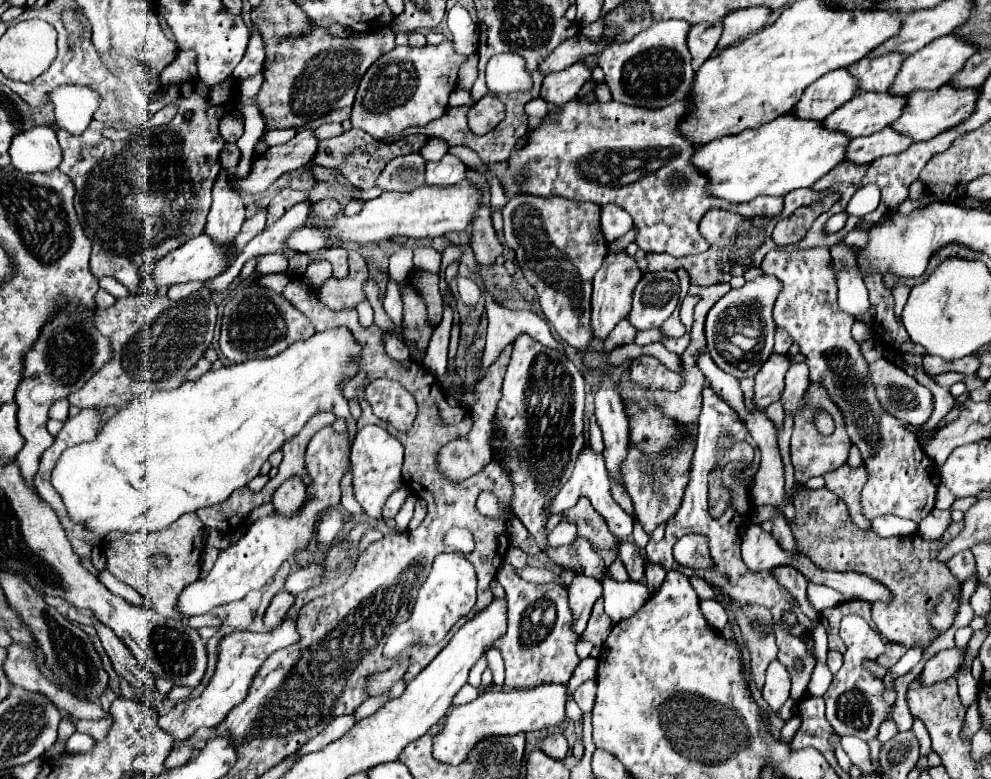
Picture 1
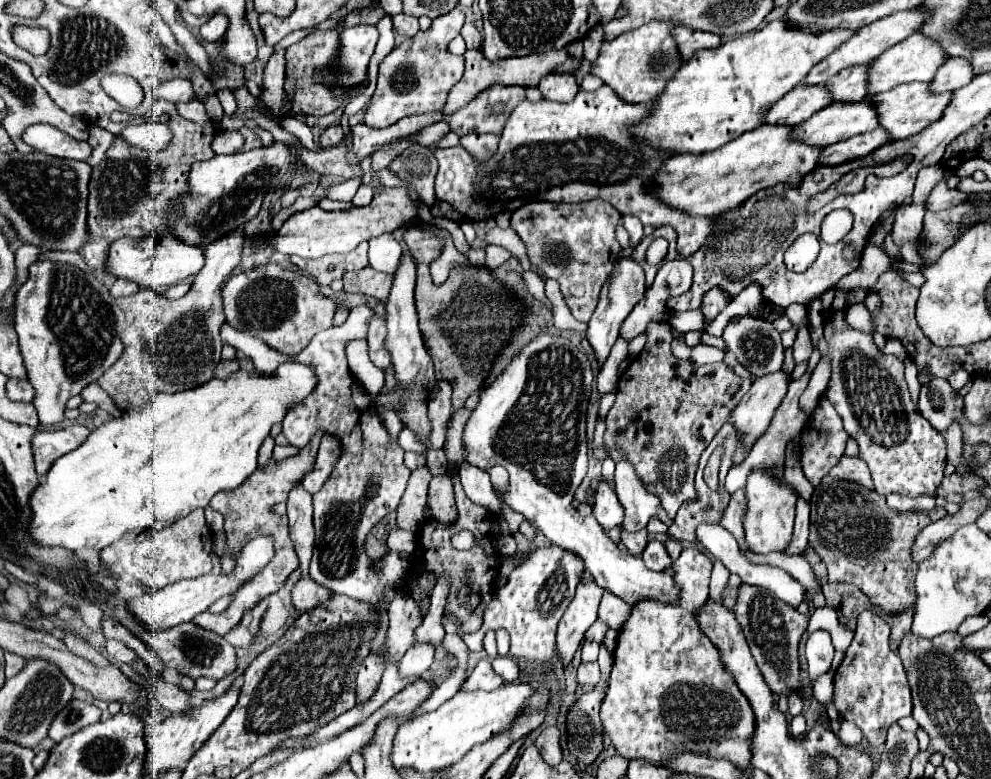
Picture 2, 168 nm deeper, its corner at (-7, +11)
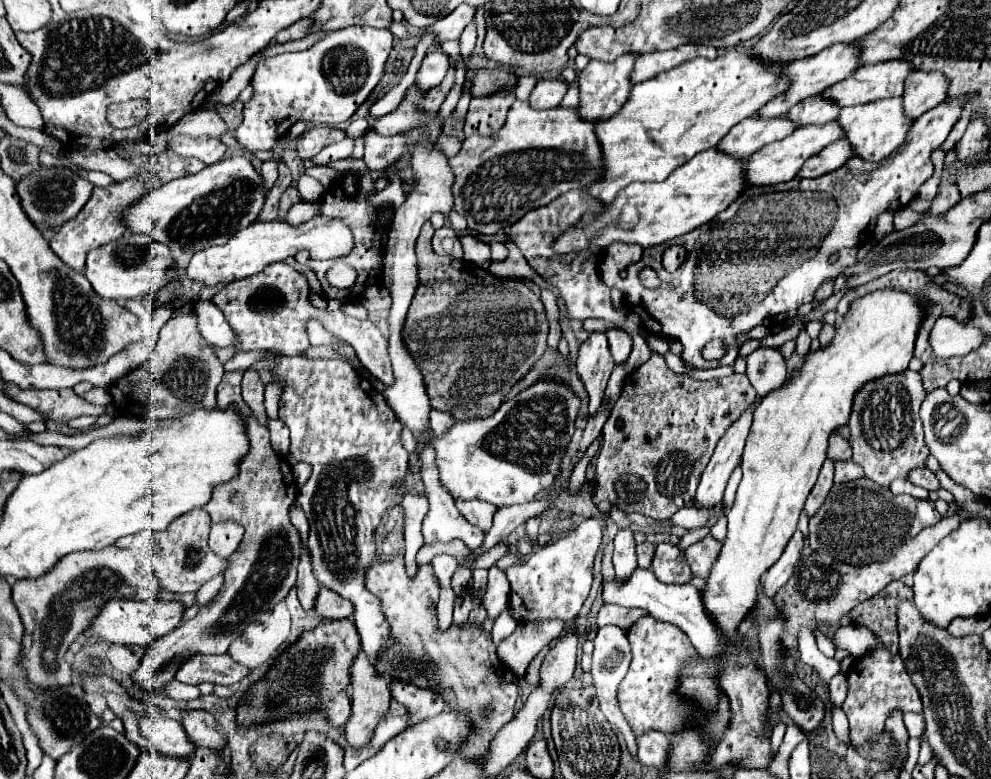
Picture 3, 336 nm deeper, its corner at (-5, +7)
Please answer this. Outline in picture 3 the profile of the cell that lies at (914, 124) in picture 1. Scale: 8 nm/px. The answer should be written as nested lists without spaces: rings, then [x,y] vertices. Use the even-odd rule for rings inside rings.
[[[881,99],[867,105],[855,105],[855,107],[843,107],[837,123],[843,129],[843,137],[849,141],[853,149],[853,157],[861,157],[865,161],[881,161],[889,153],[897,149],[897,145],[903,145],[907,131],[911,129],[913,121],[905,117],[903,113],[903,99]]]

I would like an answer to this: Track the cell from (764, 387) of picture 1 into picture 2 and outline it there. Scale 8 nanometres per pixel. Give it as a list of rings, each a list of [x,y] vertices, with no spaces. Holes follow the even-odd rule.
[[[779,369],[779,373],[769,373],[767,377],[757,377],[749,389],[749,393],[735,407],[731,423],[743,431],[747,437],[739,451],[733,457],[733,463],[741,463],[751,445],[767,431],[775,409],[783,401],[789,387],[789,375]]]

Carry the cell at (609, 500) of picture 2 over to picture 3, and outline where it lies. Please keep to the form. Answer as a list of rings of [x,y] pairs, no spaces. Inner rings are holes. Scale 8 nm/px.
[[[585,519],[569,535],[541,547],[529,559],[515,563],[507,569],[507,579],[511,583],[509,609],[519,623],[533,623],[543,619],[563,619],[573,621],[585,603],[591,589],[591,569],[593,557],[601,545],[603,521]]]

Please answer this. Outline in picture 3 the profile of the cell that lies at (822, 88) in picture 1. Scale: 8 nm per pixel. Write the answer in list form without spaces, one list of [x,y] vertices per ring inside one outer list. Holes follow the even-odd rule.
[[[785,115],[775,119],[747,117],[721,139],[721,145],[717,145],[717,149],[733,159],[745,159],[763,145],[791,135],[793,129],[795,123],[789,121]]]

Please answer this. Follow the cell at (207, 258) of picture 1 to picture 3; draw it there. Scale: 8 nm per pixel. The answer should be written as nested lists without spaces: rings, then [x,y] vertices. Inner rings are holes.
[[[125,233],[123,237],[105,243],[97,249],[91,249],[87,253],[85,261],[85,277],[89,279],[93,291],[99,297],[125,303],[127,299],[141,299],[149,293],[155,293],[165,287],[165,275],[169,267],[173,265],[173,257],[169,247],[161,243],[151,243],[145,239],[139,239],[139,235]]]

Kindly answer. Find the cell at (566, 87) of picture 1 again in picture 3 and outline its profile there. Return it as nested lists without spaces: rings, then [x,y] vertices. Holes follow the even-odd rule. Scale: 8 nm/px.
[[[541,79],[537,81],[535,89],[531,91],[529,97],[529,105],[533,109],[553,109],[559,105],[559,101],[565,97],[567,93],[567,83],[559,81],[559,79]]]

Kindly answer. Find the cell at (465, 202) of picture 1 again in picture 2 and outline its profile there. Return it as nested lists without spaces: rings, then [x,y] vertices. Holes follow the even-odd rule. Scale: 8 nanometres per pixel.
[[[379,185],[375,189],[373,201],[365,207],[351,207],[341,211],[325,211],[319,205],[293,213],[279,231],[273,233],[273,245],[277,251],[285,255],[299,255],[307,259],[323,257],[327,253],[349,253],[353,251],[361,241],[369,241],[373,237],[379,237],[383,233],[393,233],[405,223],[411,223],[419,215],[419,203],[409,197],[409,191],[405,187],[383,187]]]

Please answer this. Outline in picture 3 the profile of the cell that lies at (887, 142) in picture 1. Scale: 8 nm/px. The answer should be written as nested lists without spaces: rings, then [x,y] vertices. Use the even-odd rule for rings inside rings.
[[[839,139],[829,143],[825,149],[821,149],[819,153],[815,153],[813,157],[809,157],[803,167],[799,169],[797,177],[807,177],[807,179],[815,179],[821,177],[829,171],[839,169],[841,165],[845,165],[845,161],[851,159],[851,147],[847,141]]]

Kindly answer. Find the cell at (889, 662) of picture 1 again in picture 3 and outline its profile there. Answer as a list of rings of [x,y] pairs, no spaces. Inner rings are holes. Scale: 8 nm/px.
[[[891,581],[879,595],[857,605],[859,617],[855,619],[855,623],[869,627],[877,637],[881,637],[883,645],[891,653],[897,653],[899,641],[897,641],[895,607],[899,601],[907,599],[913,599],[913,591],[901,581]]]

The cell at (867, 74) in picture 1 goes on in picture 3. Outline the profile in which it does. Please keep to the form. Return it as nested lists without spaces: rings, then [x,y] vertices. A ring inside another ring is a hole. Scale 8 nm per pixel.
[[[813,95],[801,103],[797,103],[793,109],[789,109],[789,117],[797,121],[797,127],[805,125],[823,125],[829,121],[835,121],[839,115],[839,107],[833,101],[823,99],[821,95]]]

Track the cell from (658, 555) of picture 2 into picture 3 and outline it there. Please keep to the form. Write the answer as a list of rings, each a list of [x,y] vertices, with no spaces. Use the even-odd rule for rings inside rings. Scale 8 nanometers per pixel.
[[[663,541],[657,545],[651,571],[659,581],[665,581],[665,583],[683,585],[693,579],[693,571],[685,561],[685,551],[681,551],[677,545],[669,541]]]

